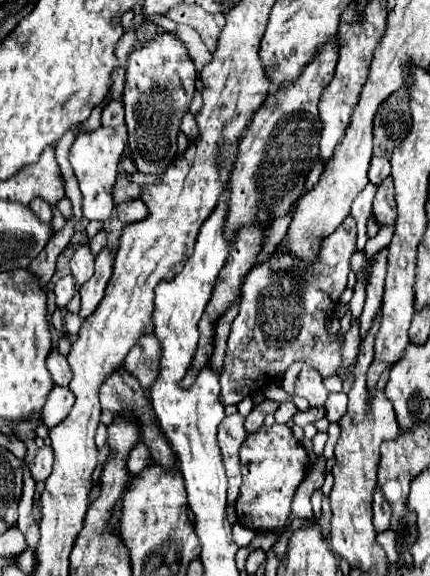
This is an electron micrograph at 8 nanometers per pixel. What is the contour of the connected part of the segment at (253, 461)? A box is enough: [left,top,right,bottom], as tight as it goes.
[237,424,307,530]

